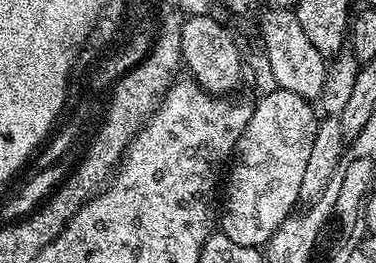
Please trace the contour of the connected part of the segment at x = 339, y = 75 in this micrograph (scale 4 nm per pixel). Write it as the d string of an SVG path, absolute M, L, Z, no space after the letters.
M343 51L333 58L326 66L326 78L320 98L320 109L330 117L322 117L316 127L316 139L312 139L312 152L308 154L308 163L304 166L304 175L300 182L299 202L309 203L315 201L328 187L336 167L342 161L342 155L346 145L346 138L342 134L339 115L348 104L348 98L352 92L352 86L356 83L356 75L360 68L360 63L355 59L354 54Z

